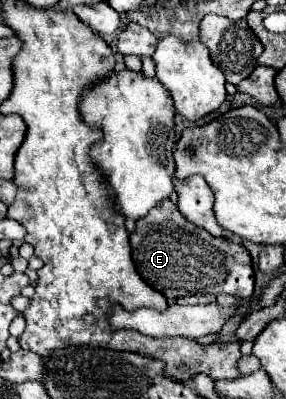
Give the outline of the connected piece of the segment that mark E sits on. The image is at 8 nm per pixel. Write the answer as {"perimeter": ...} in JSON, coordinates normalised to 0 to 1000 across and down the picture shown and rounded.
{"perimeter":[[[598,501],[563,506],[514,546],[479,556],[458,586],[458,622],[493,697],[577,747],[675,737],[808,737],[822,747],[871,747],[885,737],[892,682],[871,632],[843,612],[752,596],[724,576],[654,556]]]}

